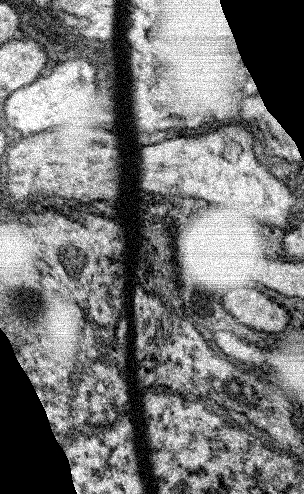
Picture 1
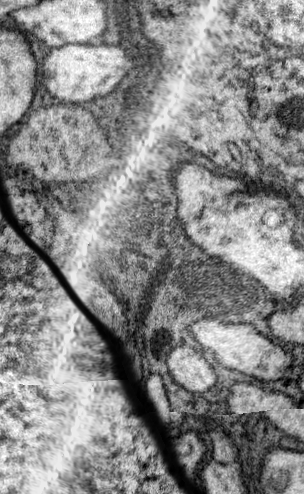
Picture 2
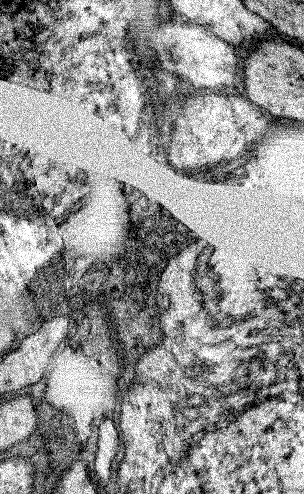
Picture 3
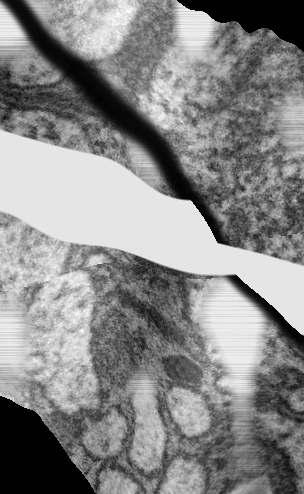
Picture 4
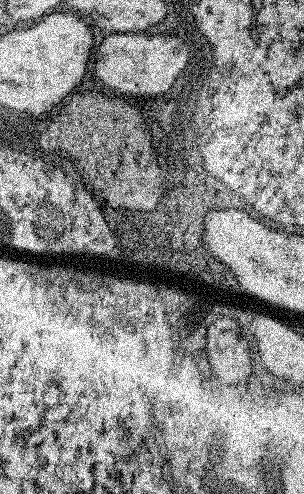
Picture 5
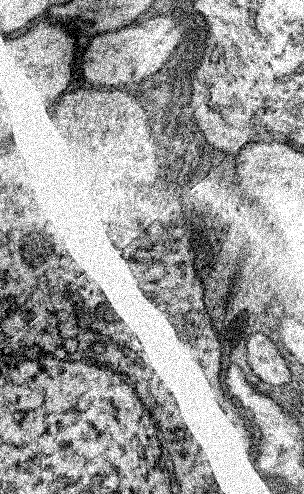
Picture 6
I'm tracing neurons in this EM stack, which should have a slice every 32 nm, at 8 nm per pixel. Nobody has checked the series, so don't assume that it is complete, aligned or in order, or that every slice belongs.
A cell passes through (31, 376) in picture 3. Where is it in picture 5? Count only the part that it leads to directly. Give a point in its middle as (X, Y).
(290, 356)

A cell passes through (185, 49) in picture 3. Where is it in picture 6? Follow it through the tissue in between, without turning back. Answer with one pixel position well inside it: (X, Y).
(132, 54)

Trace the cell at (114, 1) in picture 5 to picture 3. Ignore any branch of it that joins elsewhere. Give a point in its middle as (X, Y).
(200, 1)

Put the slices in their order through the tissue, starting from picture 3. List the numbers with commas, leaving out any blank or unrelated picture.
3, 2, 4, 1, 6, 5

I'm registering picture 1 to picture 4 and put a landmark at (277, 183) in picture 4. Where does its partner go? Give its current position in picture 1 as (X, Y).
(108, 378)

